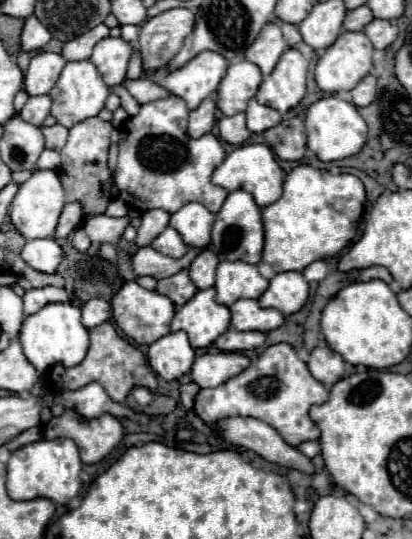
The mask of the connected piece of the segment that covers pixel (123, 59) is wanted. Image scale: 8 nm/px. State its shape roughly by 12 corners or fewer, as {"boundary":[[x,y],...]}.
{"boundary":[[103,38],[89,60],[107,86],[125,80],[133,46]]}

